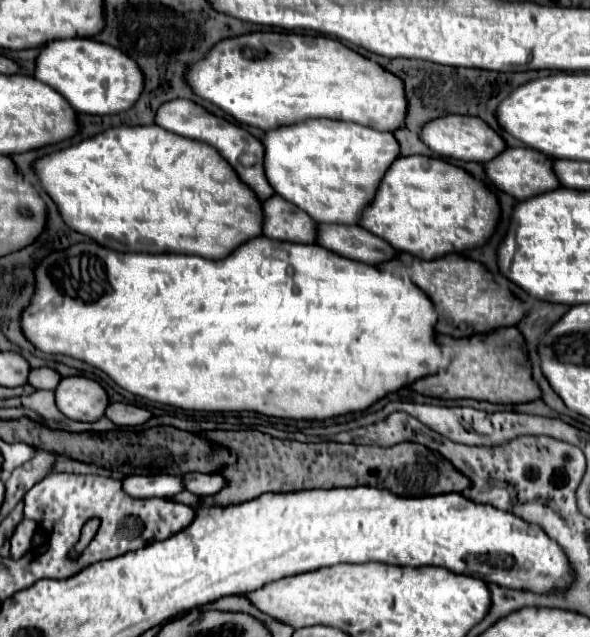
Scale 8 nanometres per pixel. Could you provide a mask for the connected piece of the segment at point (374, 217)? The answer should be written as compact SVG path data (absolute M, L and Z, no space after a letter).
M400 157L386 171L376 199L366 207L360 227L390 241L392 247L422 259L482 247L500 219L498 197L474 175L444 159Z

